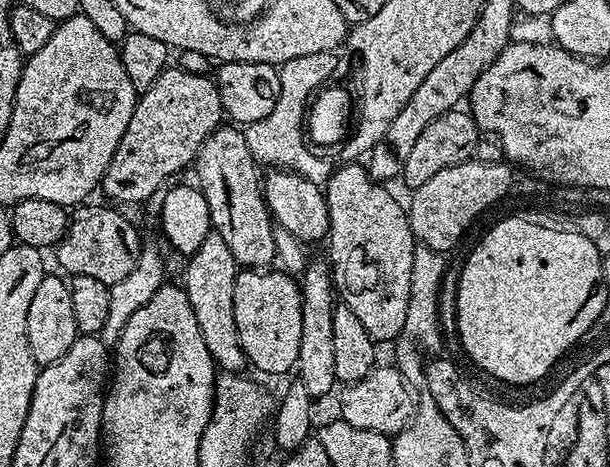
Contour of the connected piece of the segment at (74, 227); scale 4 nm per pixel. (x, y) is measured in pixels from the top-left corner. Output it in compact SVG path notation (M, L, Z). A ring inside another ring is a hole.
M80 204L71 211L68 231L65 232L62 241L56 243L54 247L56 262L65 275L90 276L94 280L102 280L102 284L110 287L118 284L118 280L126 280L126 276L134 272L134 264L138 264L142 241L140 242L140 234L136 231L135 224L126 215L119 214L116 211L119 209L108 204L88 205L92 204Z

